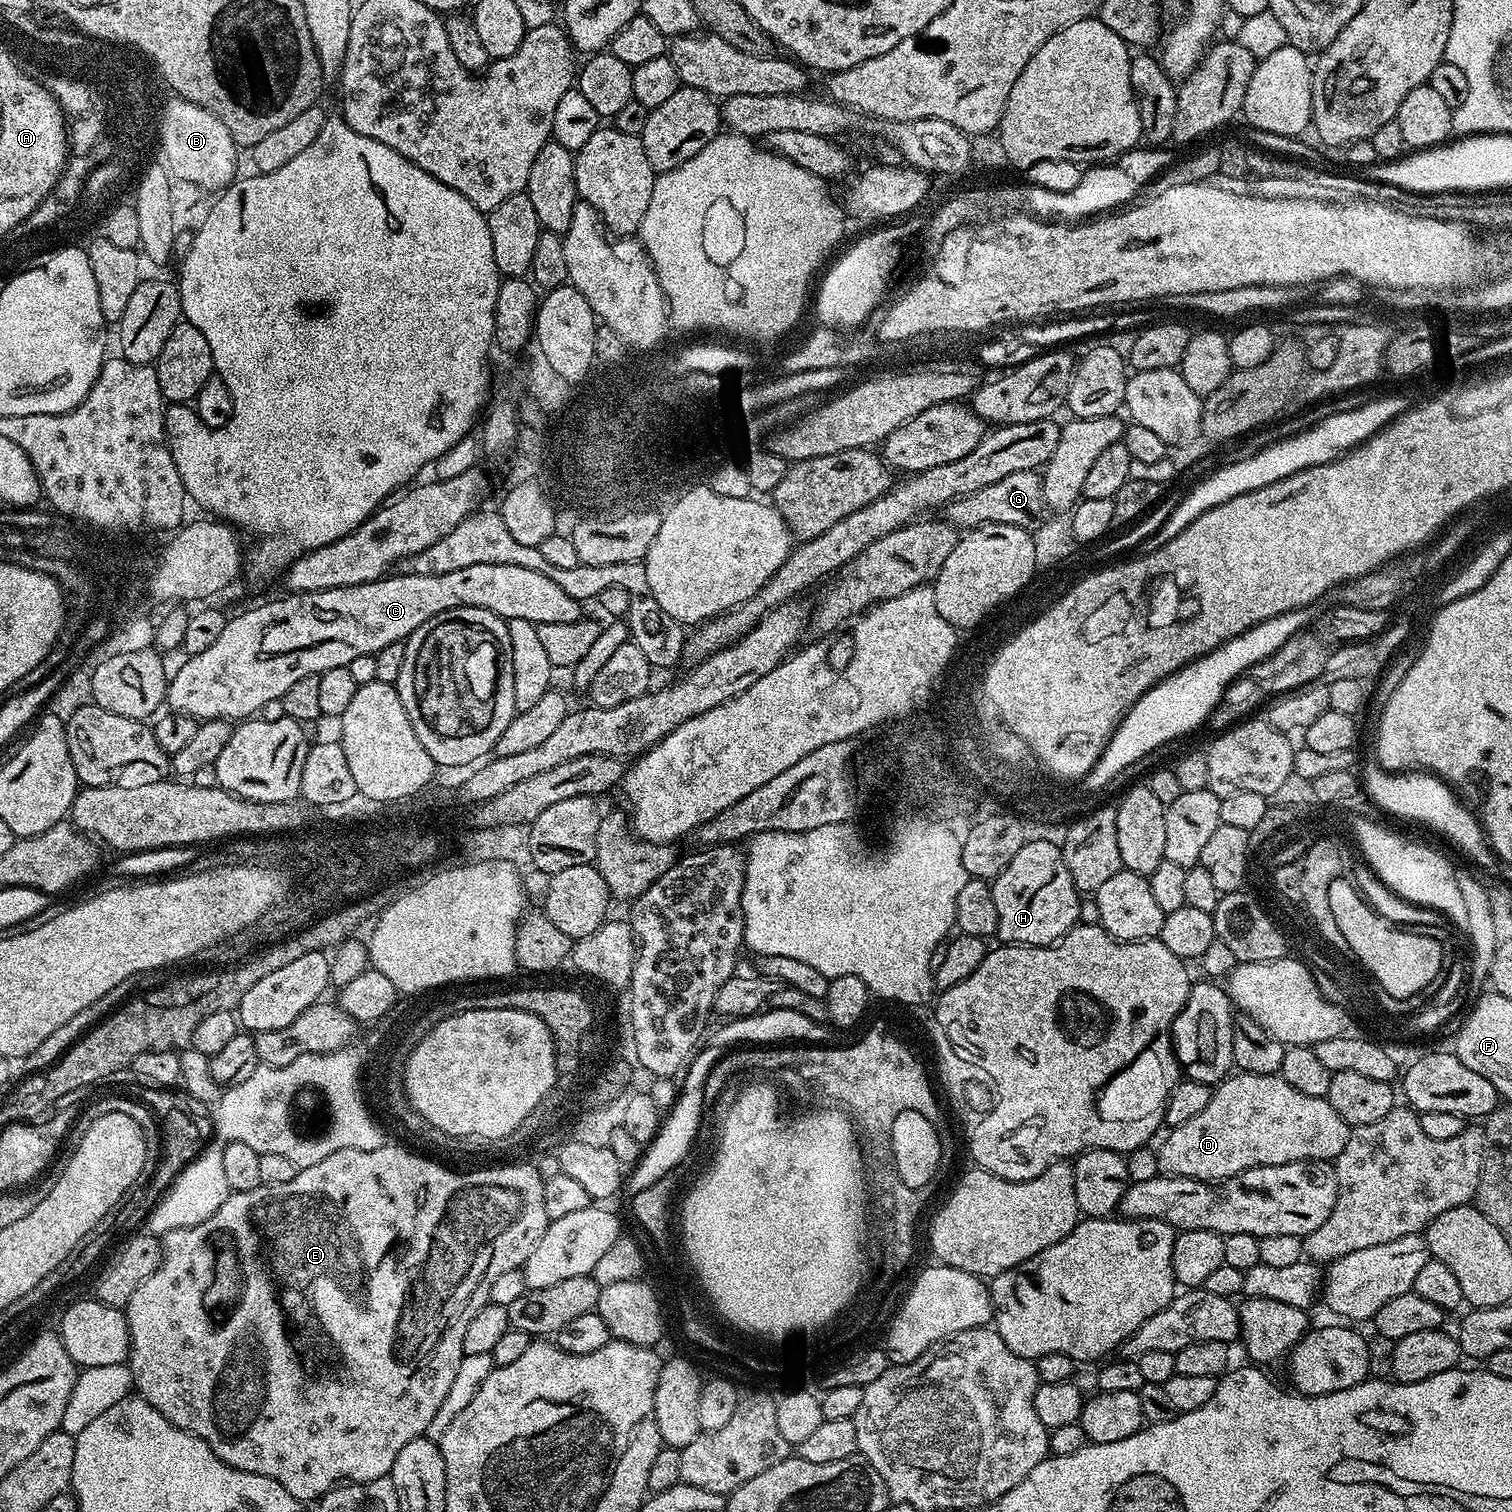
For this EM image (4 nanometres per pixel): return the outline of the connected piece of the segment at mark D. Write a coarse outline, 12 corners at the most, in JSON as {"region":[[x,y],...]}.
{"region":[[1240,1072],[1158,1144],[1166,1176],[1219,1182],[1332,1162],[1350,1125],[1278,1074]]}

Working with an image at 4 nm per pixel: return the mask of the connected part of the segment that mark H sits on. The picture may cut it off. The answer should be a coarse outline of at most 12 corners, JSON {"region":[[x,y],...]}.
{"region":[[1029,839],[991,881],[1004,944],[1054,944],[1081,893],[1059,843]]}

